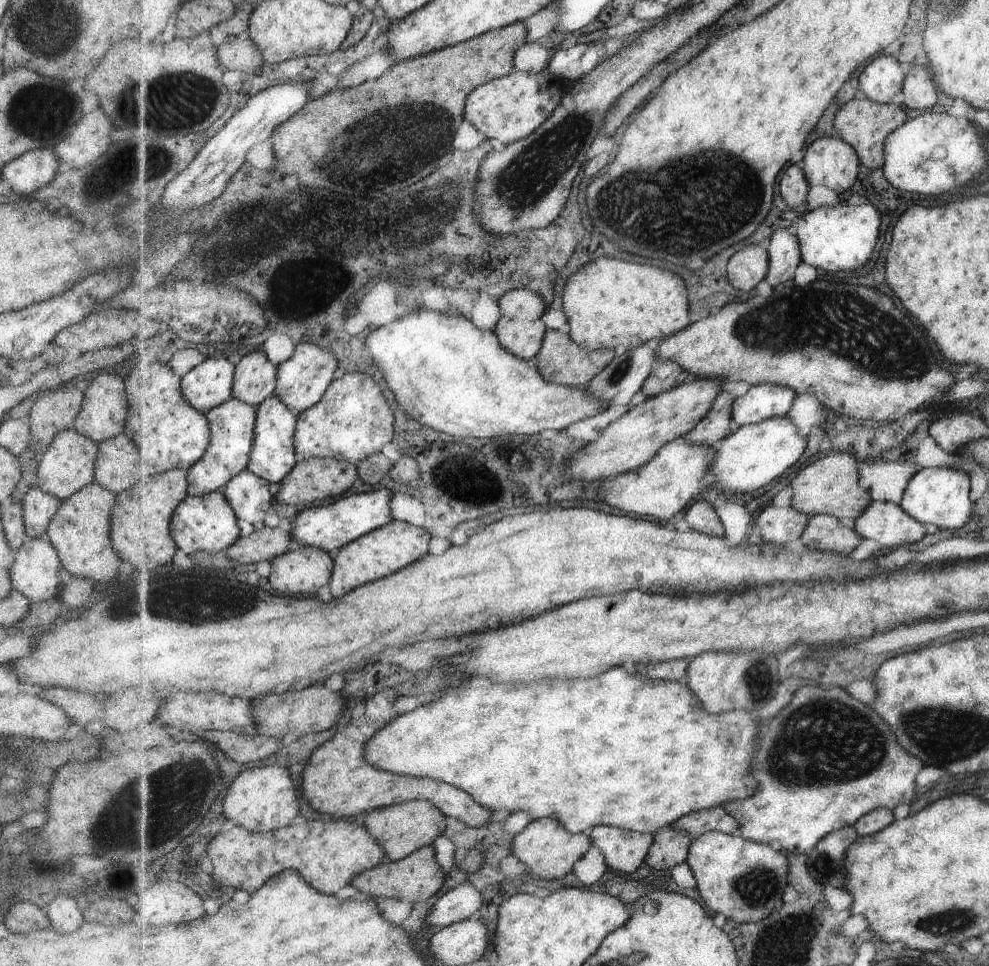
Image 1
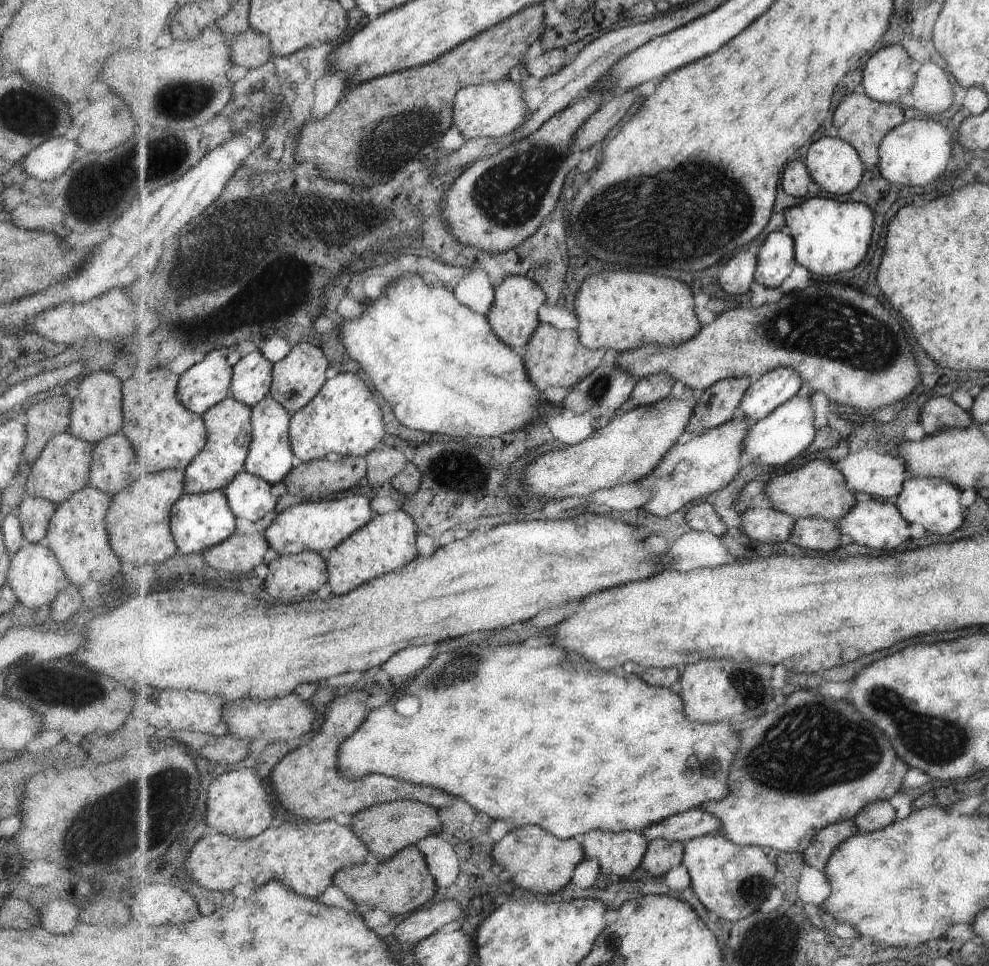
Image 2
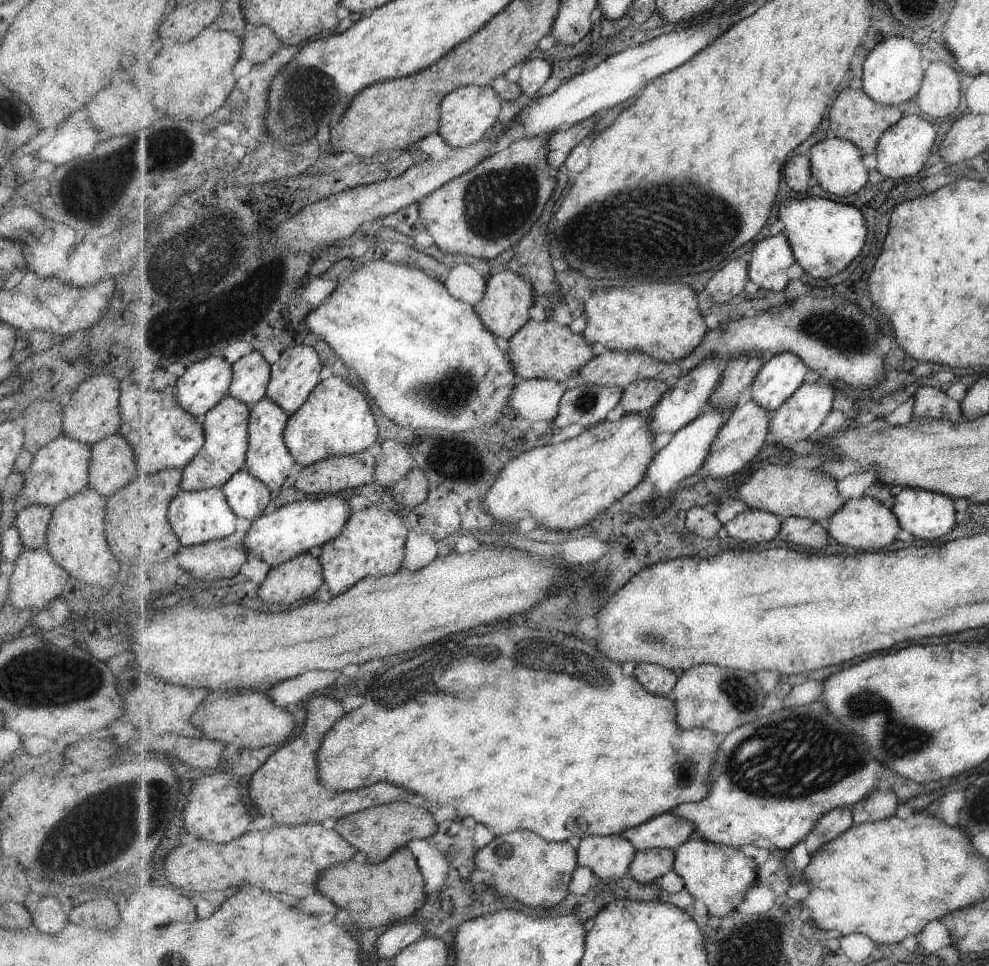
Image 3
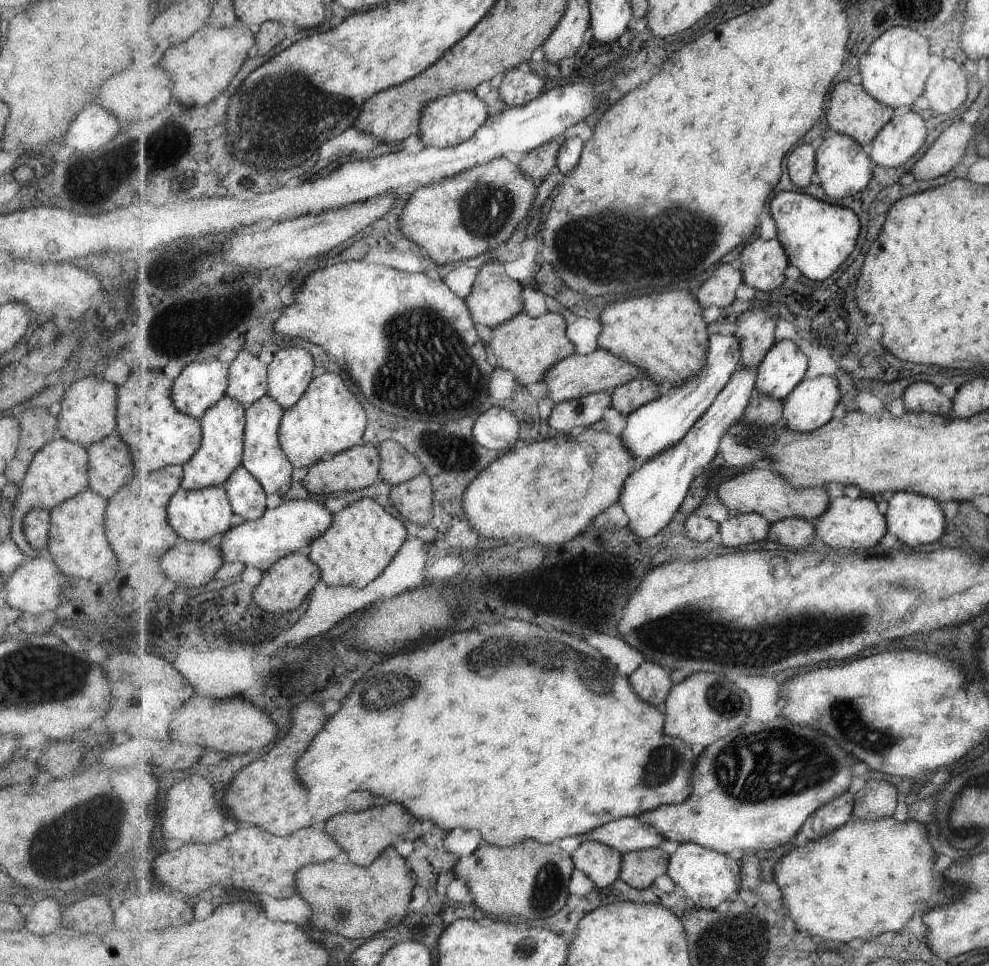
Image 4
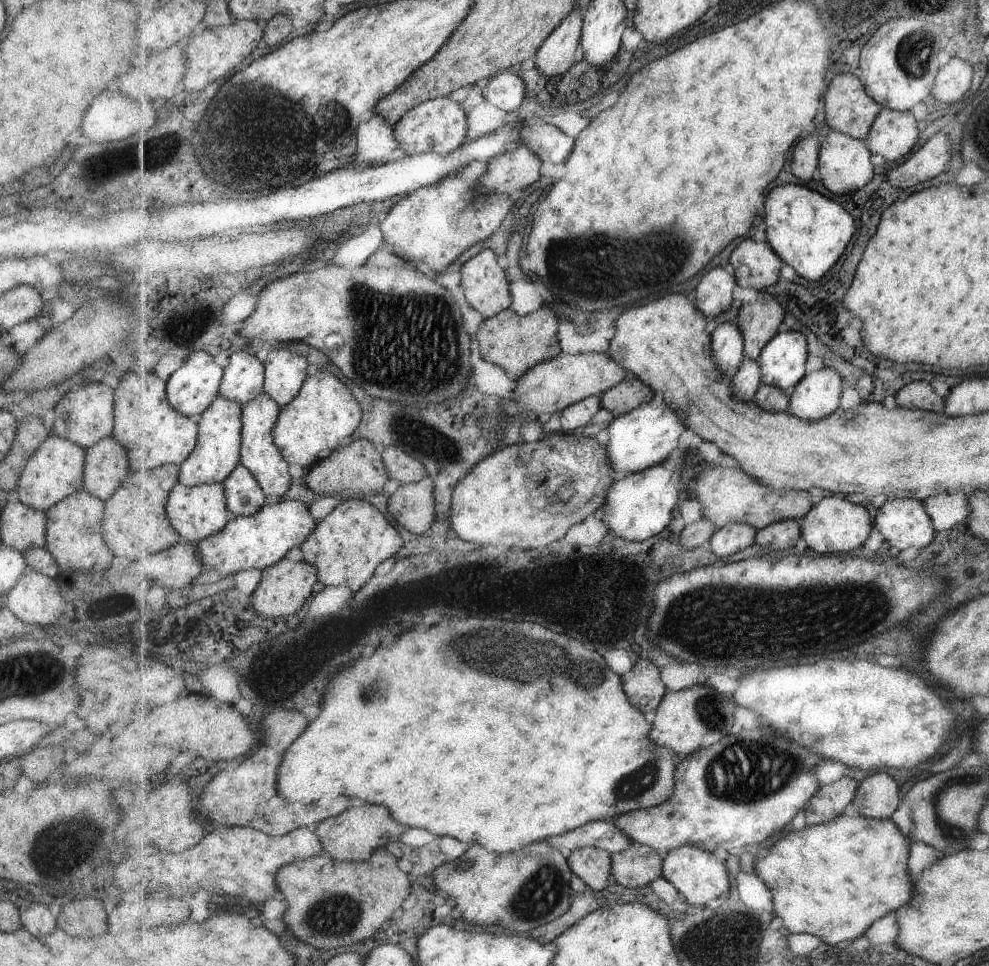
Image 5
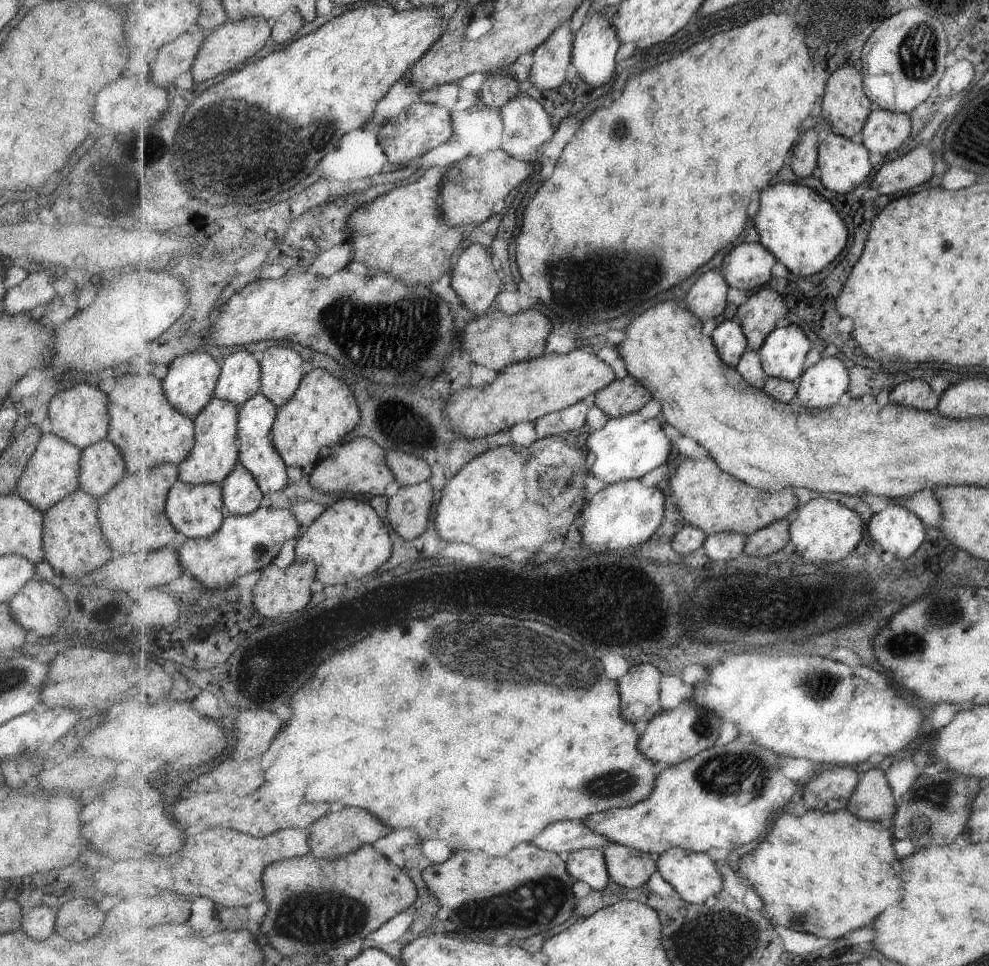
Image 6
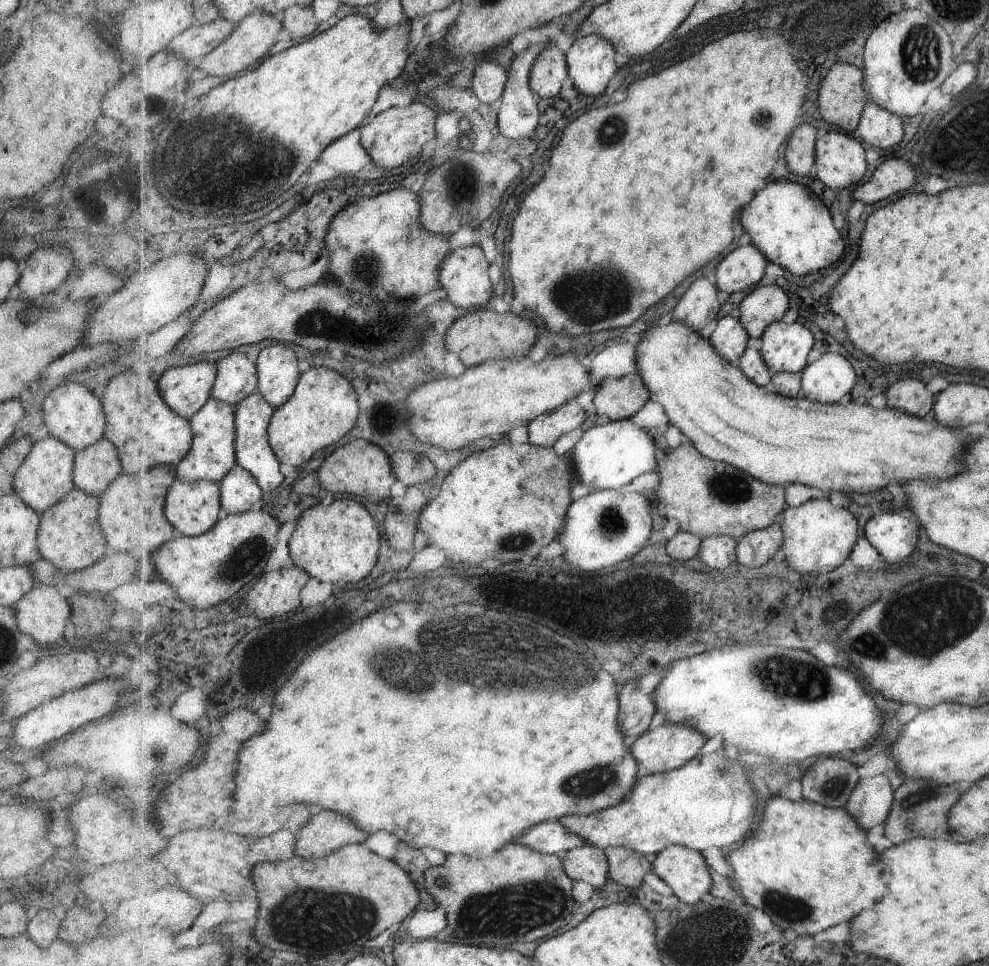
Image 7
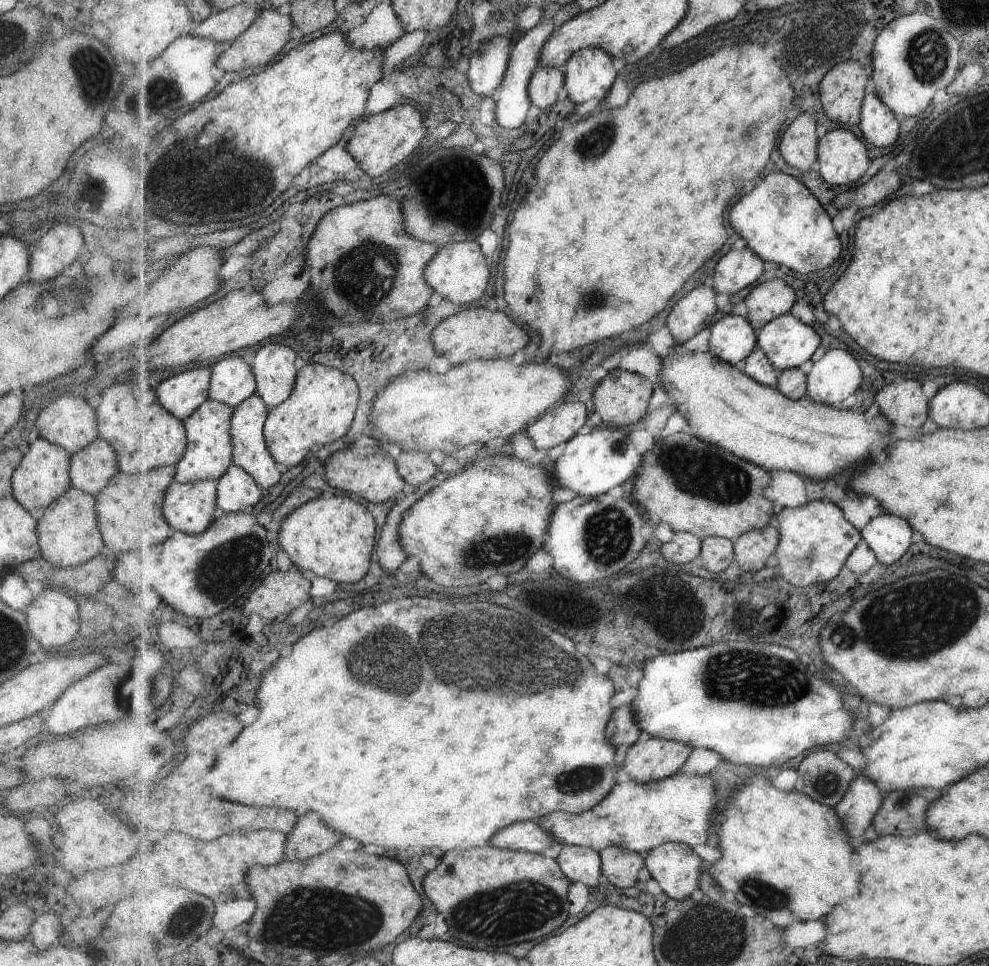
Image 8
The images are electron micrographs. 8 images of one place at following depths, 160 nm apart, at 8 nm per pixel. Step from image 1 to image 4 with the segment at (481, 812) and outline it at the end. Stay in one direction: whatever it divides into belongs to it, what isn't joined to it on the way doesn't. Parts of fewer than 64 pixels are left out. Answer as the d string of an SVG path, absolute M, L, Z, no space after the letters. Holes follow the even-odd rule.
M315 701L298 704L291 710L292 725L282 740L277 740L268 753L243 767L232 780L231 788L227 790L227 794L221 794L221 798L225 796L225 804L231 808L233 818L259 826L271 834L286 837L317 822L326 822L339 813L359 812L373 807L377 796L369 791L355 791L333 804L309 808L309 791L296 774L295 762L303 756L310 742L313 742L328 721L329 716L322 708L323 704Z

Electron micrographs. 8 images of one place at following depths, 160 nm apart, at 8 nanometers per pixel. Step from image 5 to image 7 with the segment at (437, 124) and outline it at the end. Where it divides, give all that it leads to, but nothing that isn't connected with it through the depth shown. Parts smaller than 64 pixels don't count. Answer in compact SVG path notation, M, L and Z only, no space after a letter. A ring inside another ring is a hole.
M420 99L403 108L387 109L371 121L367 121L360 128L361 140L371 155L372 163L387 170L395 170L401 164L407 164L411 158L417 158L423 152L421 146L425 146L437 136L435 122L439 113L441 111L431 102Z

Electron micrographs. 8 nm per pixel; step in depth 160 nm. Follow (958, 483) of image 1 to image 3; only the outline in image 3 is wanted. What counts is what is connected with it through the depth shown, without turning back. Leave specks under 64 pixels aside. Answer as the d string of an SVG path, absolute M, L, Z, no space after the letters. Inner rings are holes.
M907 487L895 496L891 510L895 513L903 530L907 530L919 540L933 542L933 540L939 540L945 534L949 534L957 526L957 520L961 520L955 502L956 500L944 494Z

